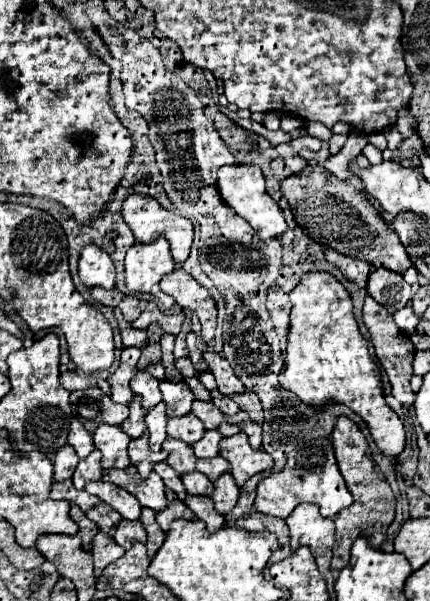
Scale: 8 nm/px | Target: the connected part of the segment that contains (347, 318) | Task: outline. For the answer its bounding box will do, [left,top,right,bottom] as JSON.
[280,272,406,456]

